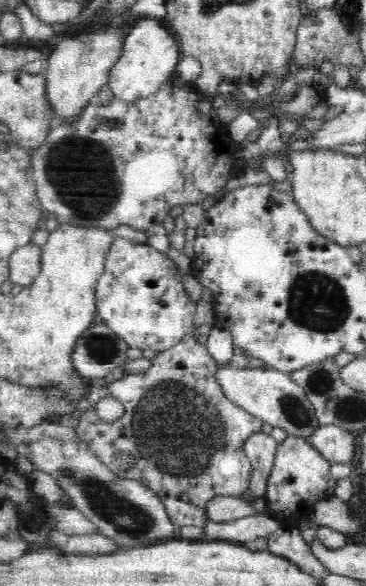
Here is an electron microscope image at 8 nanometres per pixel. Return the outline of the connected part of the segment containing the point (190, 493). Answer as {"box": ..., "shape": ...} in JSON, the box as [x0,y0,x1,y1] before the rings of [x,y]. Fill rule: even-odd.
{"box":[74,333,266,527],"shape":[[[192,333],[166,351],[156,354],[152,366],[140,374],[128,374],[111,383],[95,382],[89,395],[90,406],[74,424],[78,437],[88,444],[98,456],[121,478],[134,480],[150,488],[167,509],[167,515],[176,526],[204,527],[210,523],[206,516],[206,503],[216,496],[242,497],[249,484],[250,460],[243,445],[246,439],[266,427],[260,418],[254,417],[223,394],[218,382],[218,371],[222,369],[208,352],[205,345],[196,342]],[[101,397],[116,397],[124,411],[120,419],[113,422],[100,421],[96,415],[96,403]],[[120,452],[131,453],[133,464],[125,470]]]}

